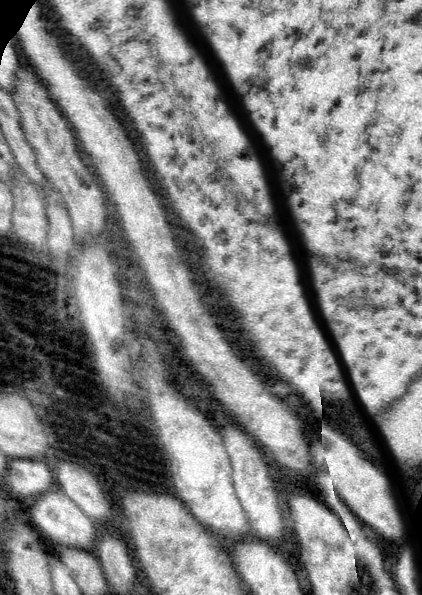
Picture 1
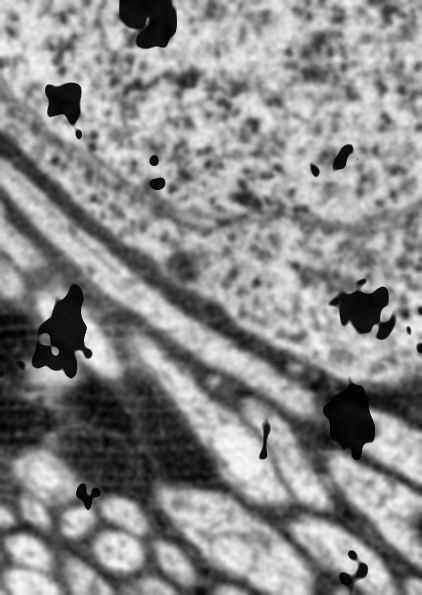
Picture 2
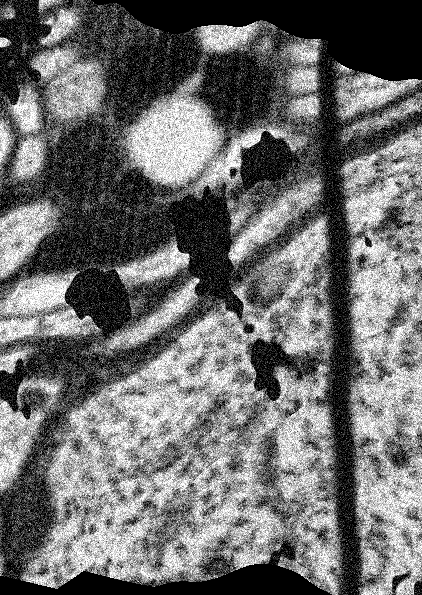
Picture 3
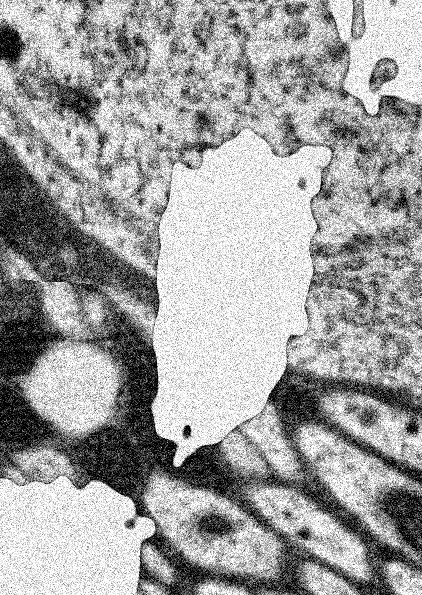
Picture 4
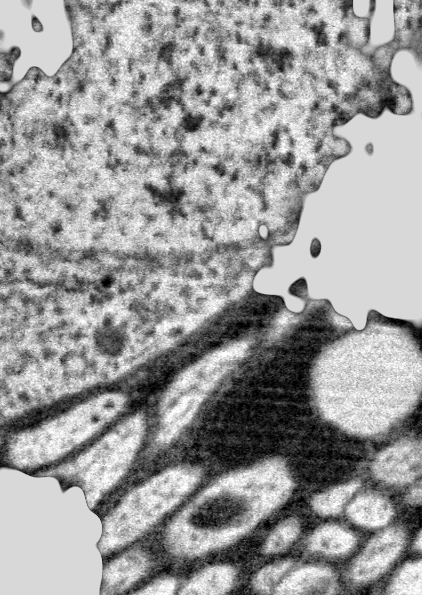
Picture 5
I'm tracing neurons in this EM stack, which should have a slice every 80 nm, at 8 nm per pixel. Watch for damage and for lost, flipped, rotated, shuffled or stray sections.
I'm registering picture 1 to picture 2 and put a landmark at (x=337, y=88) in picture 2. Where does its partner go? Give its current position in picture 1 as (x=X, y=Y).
(x=390, y=140)

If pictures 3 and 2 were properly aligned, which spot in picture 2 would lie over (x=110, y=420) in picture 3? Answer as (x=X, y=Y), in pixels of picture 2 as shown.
(x=350, y=360)

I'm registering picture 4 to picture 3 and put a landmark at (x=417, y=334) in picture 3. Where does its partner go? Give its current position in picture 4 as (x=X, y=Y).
(x=177, y=69)

